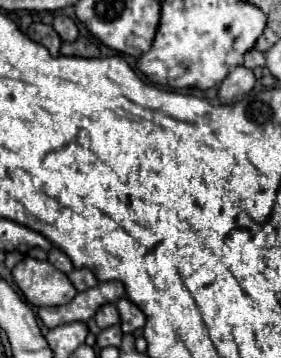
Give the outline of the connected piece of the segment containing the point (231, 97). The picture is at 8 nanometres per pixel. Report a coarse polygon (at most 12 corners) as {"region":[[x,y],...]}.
{"region":[[238,65],[222,81],[218,97],[230,105],[250,93],[252,69]]}

